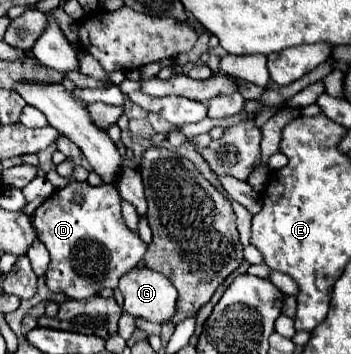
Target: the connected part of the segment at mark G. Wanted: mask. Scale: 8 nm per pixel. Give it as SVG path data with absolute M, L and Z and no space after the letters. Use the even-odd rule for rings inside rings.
M135 266L119 280L119 290L125 298L123 308L135 316L157 324L171 320L175 312L177 290L167 276L143 266Z

